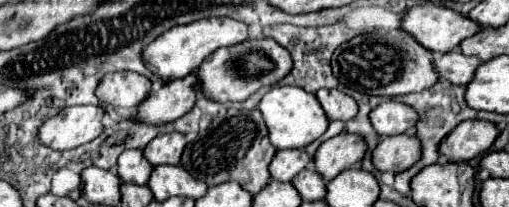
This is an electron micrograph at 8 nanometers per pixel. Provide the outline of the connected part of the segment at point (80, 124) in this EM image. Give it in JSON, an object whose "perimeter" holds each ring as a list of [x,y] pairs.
{"perimeter":[[[99,105],[67,107],[39,129],[39,139],[43,145],[67,151],[97,139],[103,133],[105,109]]]}

